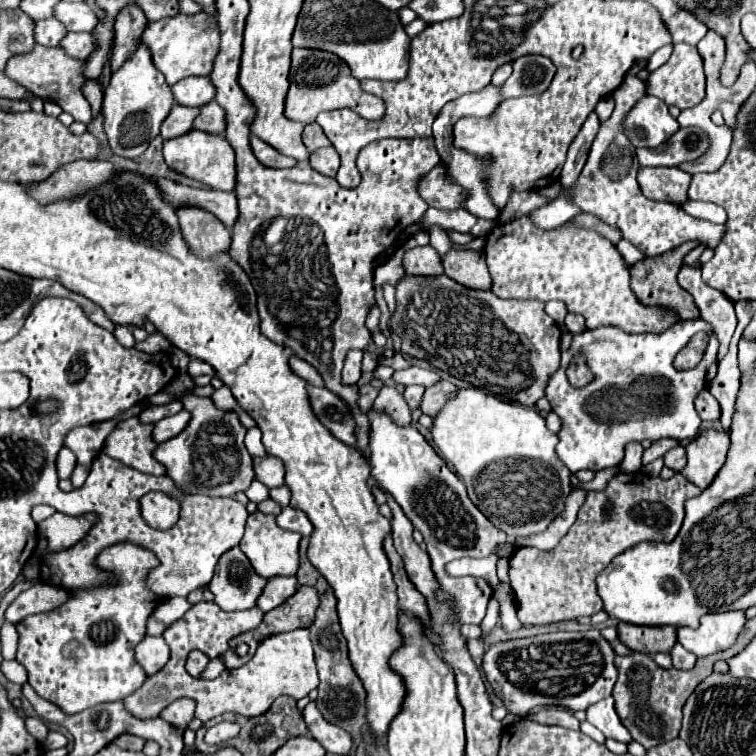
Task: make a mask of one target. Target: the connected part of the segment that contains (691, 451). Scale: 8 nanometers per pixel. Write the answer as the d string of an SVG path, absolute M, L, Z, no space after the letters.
M703 430L693 442L685 446L687 450L687 466L681 470L681 474L705 490L717 472L723 468L727 460L731 440L727 434L721 434L717 430Z

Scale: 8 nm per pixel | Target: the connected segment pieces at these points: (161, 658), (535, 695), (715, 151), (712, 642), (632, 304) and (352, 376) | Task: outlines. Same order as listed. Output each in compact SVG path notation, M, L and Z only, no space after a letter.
M145 636L139 646L135 648L135 660L141 664L141 668L147 672L147 676L159 672L167 660L169 660L169 646L159 636Z
M597 628L499 642L485 652L483 672L489 682L497 684L507 710L519 716L529 714L535 706L587 710L587 706L611 696L617 682L615 652Z
M711 119L704 121L703 127L710 140L709 150L695 162L685 162L679 168L697 174L697 172L713 172L723 164L729 154L732 142L732 131L727 125L715 125Z
M715 612L701 618L699 628L677 628L677 640L697 656L709 656L735 644L745 612Z
M527 216L501 226L501 230L503 234L493 232L493 242L483 249L493 283L491 291L499 298L561 300L569 312L585 318L587 328L619 326L631 334L661 332L677 322L667 310L639 304L629 288L629 266L617 248L597 232L579 230L573 224L543 232L533 228Z
M351 350L347 354L345 366L343 366L343 382L345 384L355 384L361 378L361 358L363 358L361 350Z

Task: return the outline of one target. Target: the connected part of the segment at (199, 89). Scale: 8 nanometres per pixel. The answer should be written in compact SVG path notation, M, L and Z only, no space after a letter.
M205 76L185 78L171 86L173 98L181 106L203 106L215 98L215 86Z

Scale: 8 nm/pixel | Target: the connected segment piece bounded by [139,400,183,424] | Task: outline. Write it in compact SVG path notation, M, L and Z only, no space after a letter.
M173 400L173 402L169 402L169 404L163 404L163 406L149 406L149 408L145 408L145 410L139 414L139 422L143 422L143 424L155 424L155 422L167 418L167 416L177 414L181 408L183 408L183 406L181 406L181 402L177 402L177 400Z

